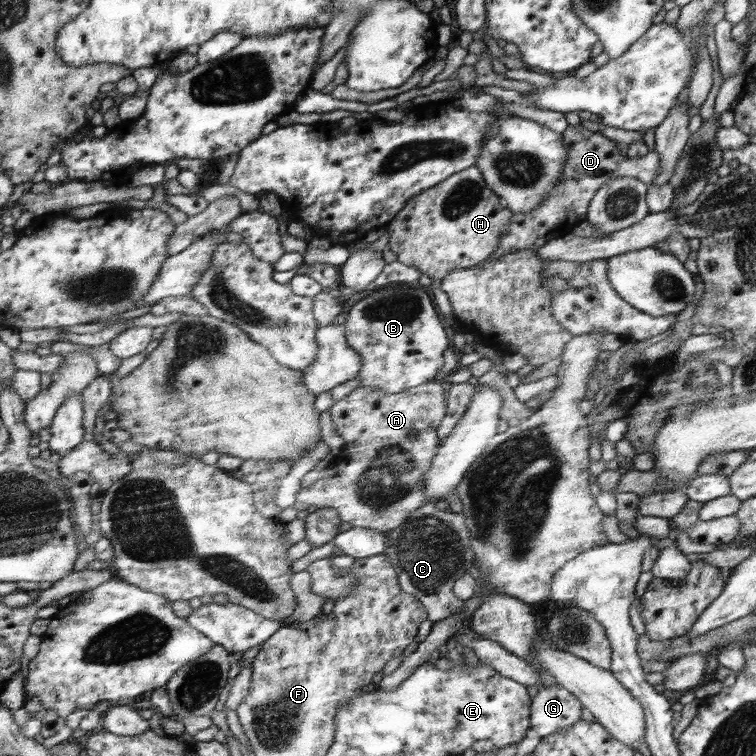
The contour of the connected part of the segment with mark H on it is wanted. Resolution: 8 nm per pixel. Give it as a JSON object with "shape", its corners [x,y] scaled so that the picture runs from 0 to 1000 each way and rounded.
{"shape":[[[622,221],[577,243],[575,247],[558,253],[537,269],[533,278],[519,290],[515,302],[511,303],[511,306],[516,304],[516,320],[512,329],[524,336],[526,347],[553,356],[570,369],[586,369],[603,356],[630,353],[649,341],[652,333],[660,327],[660,317],[664,316],[665,307],[675,300],[675,294],[677,294],[676,278],[667,271],[664,262],[646,246],[636,225]]]}

